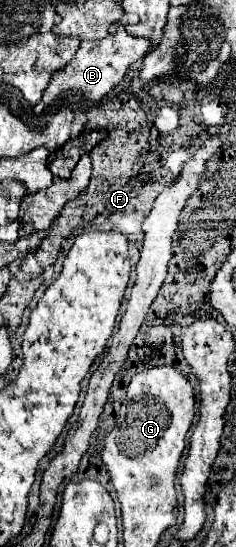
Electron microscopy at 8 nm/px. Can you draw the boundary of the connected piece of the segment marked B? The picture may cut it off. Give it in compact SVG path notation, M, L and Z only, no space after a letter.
M123 25L117 27L115 35L107 35L101 41L81 41L75 57L51 77L51 83L43 95L81 95L81 101L75 103L75 111L77 111L77 105L85 105L87 101L99 101L115 85L121 83L131 63L145 57L145 53L149 51L149 45L151 45L149 39L131 37Z

